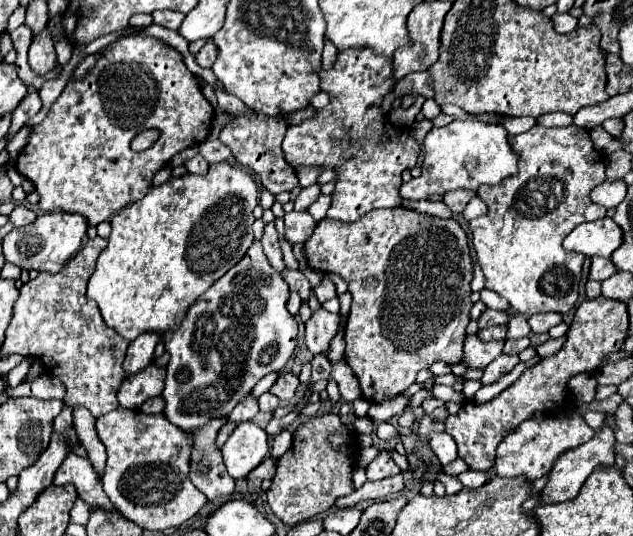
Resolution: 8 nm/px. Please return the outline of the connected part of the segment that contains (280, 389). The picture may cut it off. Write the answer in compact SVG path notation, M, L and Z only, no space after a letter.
M283 373L283 375L279 375L279 379L275 381L275 385L271 387L271 393L277 395L279 399L291 401L291 399L295 399L295 391L297 391L299 385L301 385L301 381L299 381L297 375L293 375L293 373Z

